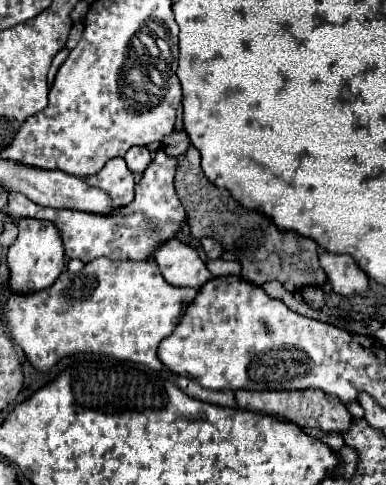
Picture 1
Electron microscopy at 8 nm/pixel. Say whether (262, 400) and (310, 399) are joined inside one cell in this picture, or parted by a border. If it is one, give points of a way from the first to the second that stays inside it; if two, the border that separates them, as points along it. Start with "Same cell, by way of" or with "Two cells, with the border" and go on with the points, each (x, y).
Same cell, by way of (300, 414), (303, 406)

